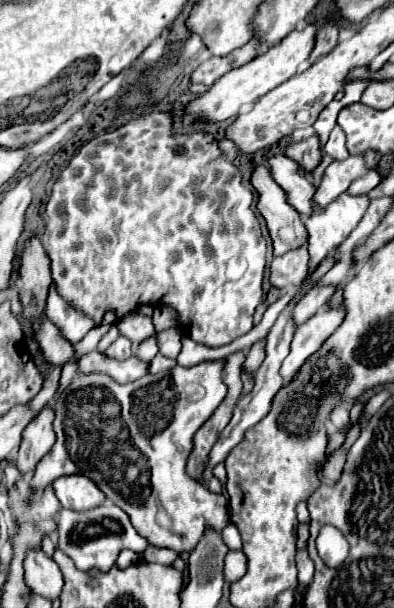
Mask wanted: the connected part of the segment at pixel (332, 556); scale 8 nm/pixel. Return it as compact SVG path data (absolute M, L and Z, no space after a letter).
M324 526L320 530L318 540L316 540L316 548L318 548L320 558L330 568L340 566L348 556L348 542L342 536L342 532L338 532L338 528L334 528L334 526Z

